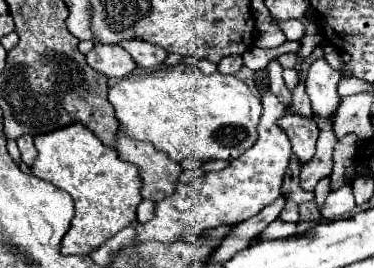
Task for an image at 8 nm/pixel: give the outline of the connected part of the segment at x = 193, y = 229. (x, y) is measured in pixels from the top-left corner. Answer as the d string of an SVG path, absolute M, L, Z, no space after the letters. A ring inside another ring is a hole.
M265 69L257 71L255 87L259 89L263 103L263 115L257 125L259 131L257 143L241 157L231 161L229 167L221 171L209 171L191 183L181 183L181 187L177 187L177 191L171 197L159 201L155 205L155 217L143 225L141 223L135 225L139 243L151 239L163 243L177 239L197 241L197 237L201 237L203 231L211 227L223 223L239 223L257 215L265 205L273 203L281 195L281 179L289 163L291 147L289 147L289 137L285 137L285 131L277 127L277 119L285 115L287 107L269 89L269 77Z

